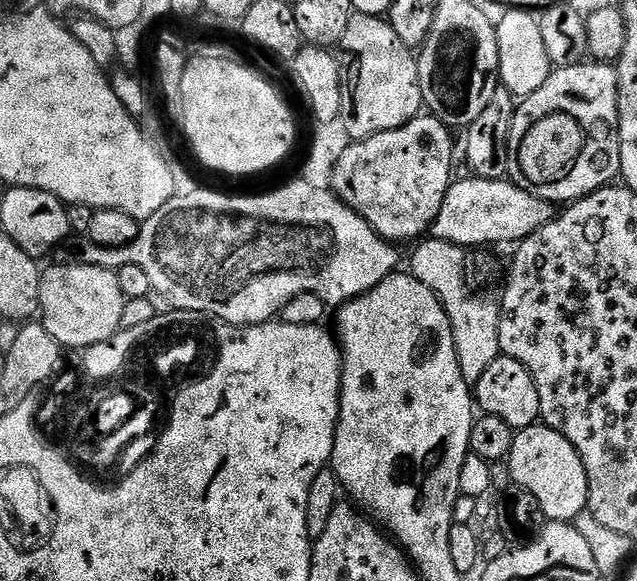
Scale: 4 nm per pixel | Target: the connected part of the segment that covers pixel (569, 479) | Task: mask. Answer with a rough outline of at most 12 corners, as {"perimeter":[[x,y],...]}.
{"perimeter":[[550,426],[516,431],[510,479],[549,522],[586,513],[583,460]]}

